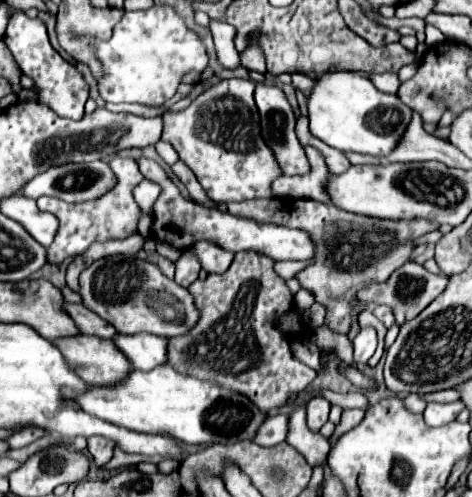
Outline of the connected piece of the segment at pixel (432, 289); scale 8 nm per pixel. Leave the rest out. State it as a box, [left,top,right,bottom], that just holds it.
[358,261,450,325]

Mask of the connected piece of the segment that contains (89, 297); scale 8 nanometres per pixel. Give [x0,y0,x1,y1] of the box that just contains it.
[80,255,198,337]

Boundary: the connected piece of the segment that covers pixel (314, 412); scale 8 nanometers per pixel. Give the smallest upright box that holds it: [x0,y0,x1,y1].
[306,397,330,431]

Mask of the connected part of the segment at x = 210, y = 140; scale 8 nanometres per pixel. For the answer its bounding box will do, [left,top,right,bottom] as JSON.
[162,79,280,203]

